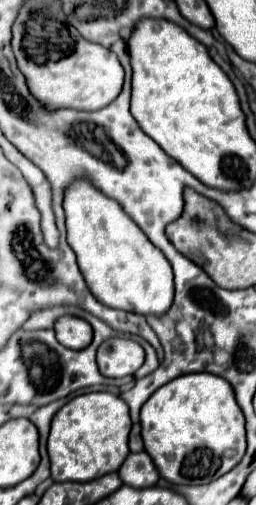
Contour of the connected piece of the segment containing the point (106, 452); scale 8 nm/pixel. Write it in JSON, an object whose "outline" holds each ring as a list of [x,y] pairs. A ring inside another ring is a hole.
{"outline":[[[84,393],[70,399],[52,419],[48,435],[48,457],[54,481],[92,481],[118,471],[128,451],[132,421],[128,405],[112,393]]]}

